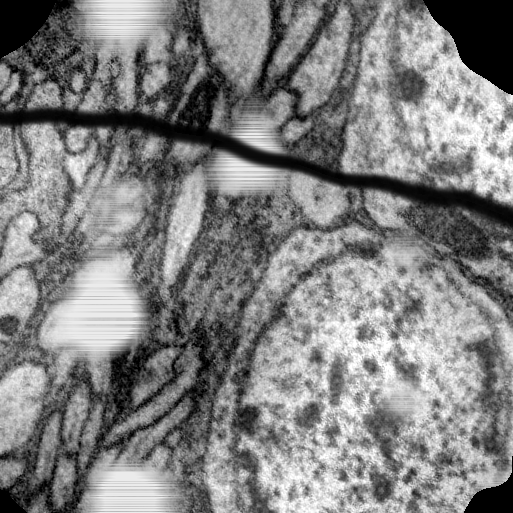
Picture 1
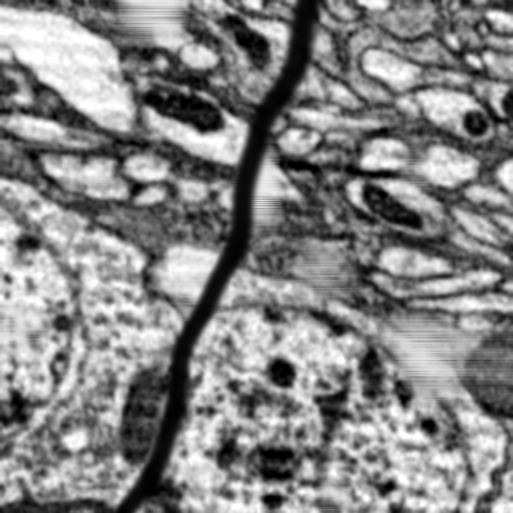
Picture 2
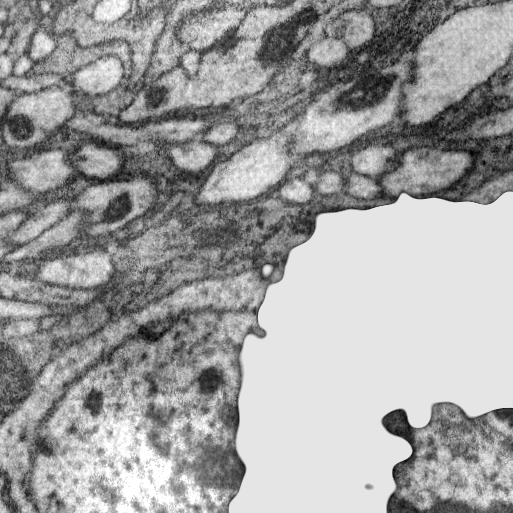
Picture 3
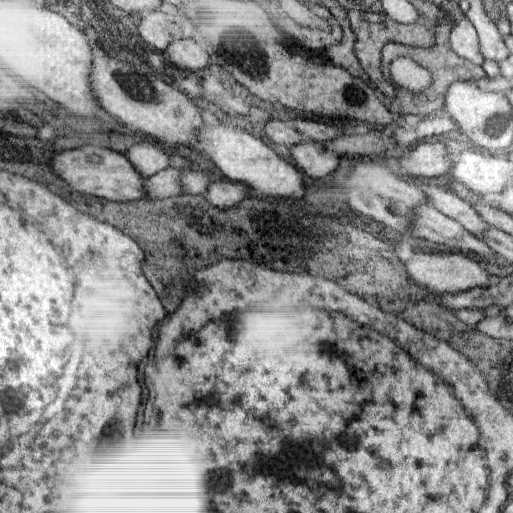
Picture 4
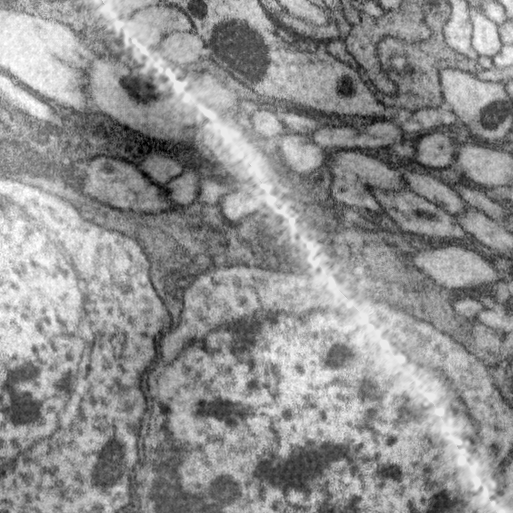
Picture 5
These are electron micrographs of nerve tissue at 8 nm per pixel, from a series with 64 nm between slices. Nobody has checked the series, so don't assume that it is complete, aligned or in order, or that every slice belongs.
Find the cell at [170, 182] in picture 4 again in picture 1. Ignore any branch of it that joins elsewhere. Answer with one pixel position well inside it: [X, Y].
[294, 129]

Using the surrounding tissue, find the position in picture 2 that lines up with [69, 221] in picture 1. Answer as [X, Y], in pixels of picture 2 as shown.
[339, 92]

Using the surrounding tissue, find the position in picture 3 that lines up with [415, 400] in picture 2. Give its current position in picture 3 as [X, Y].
[83, 405]

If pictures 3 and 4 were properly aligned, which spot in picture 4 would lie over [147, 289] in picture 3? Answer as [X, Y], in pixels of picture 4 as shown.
[365, 289]

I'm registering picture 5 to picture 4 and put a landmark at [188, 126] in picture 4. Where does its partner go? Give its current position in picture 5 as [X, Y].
[199, 131]

